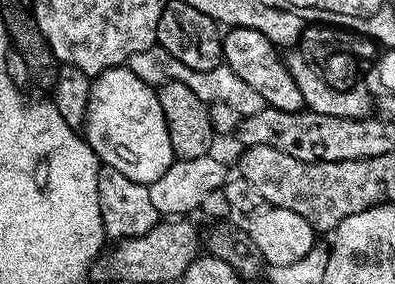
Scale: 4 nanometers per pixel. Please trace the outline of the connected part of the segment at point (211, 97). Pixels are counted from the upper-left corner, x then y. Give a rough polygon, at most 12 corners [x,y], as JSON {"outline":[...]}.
{"outline":[[156,43],[126,68],[146,85],[185,83],[197,99],[229,103],[240,118],[265,108],[225,63],[193,71]]}

